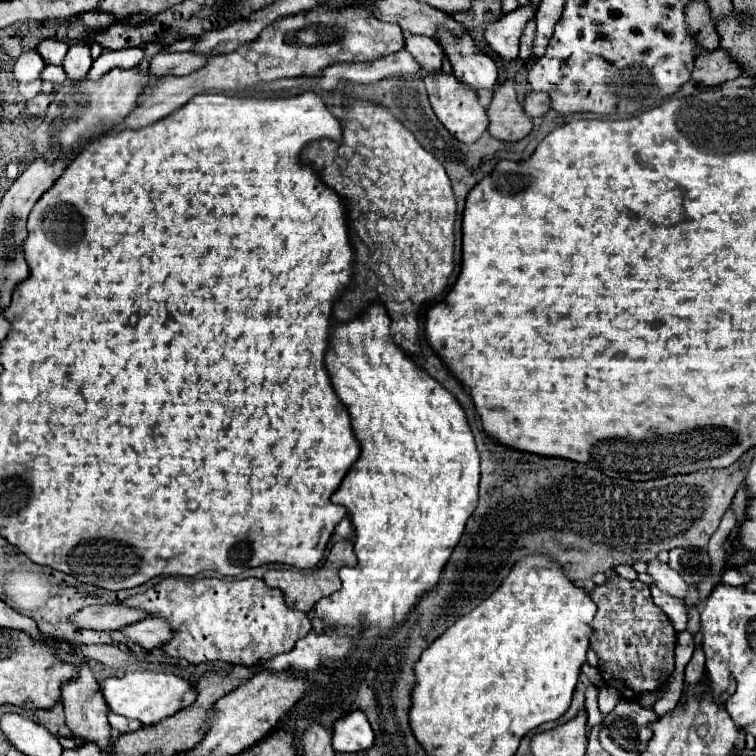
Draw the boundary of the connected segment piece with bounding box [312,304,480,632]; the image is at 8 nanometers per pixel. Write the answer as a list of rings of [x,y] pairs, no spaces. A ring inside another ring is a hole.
[[[372,304],[360,318],[334,324],[330,328],[324,364],[336,396],[350,412],[352,430],[360,444],[358,460],[332,494],[332,502],[344,506],[352,516],[358,564],[340,570],[342,588],[316,604],[316,610],[322,610],[326,616],[314,620],[312,628],[316,632],[344,626],[378,626],[380,630],[390,630],[416,606],[422,592],[438,584],[444,564],[456,548],[478,502],[480,456],[462,406],[438,380],[396,346],[384,306]]]

